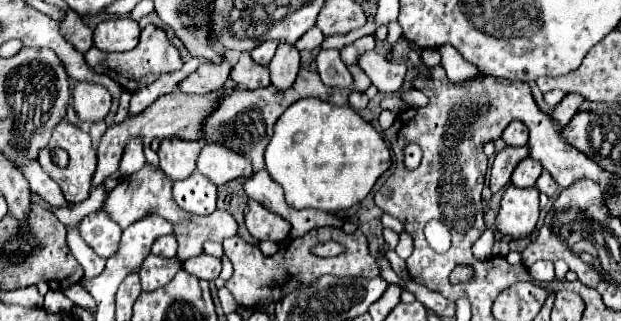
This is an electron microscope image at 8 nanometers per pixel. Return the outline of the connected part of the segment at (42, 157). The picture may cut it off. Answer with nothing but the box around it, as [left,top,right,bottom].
[39,120,97,204]

